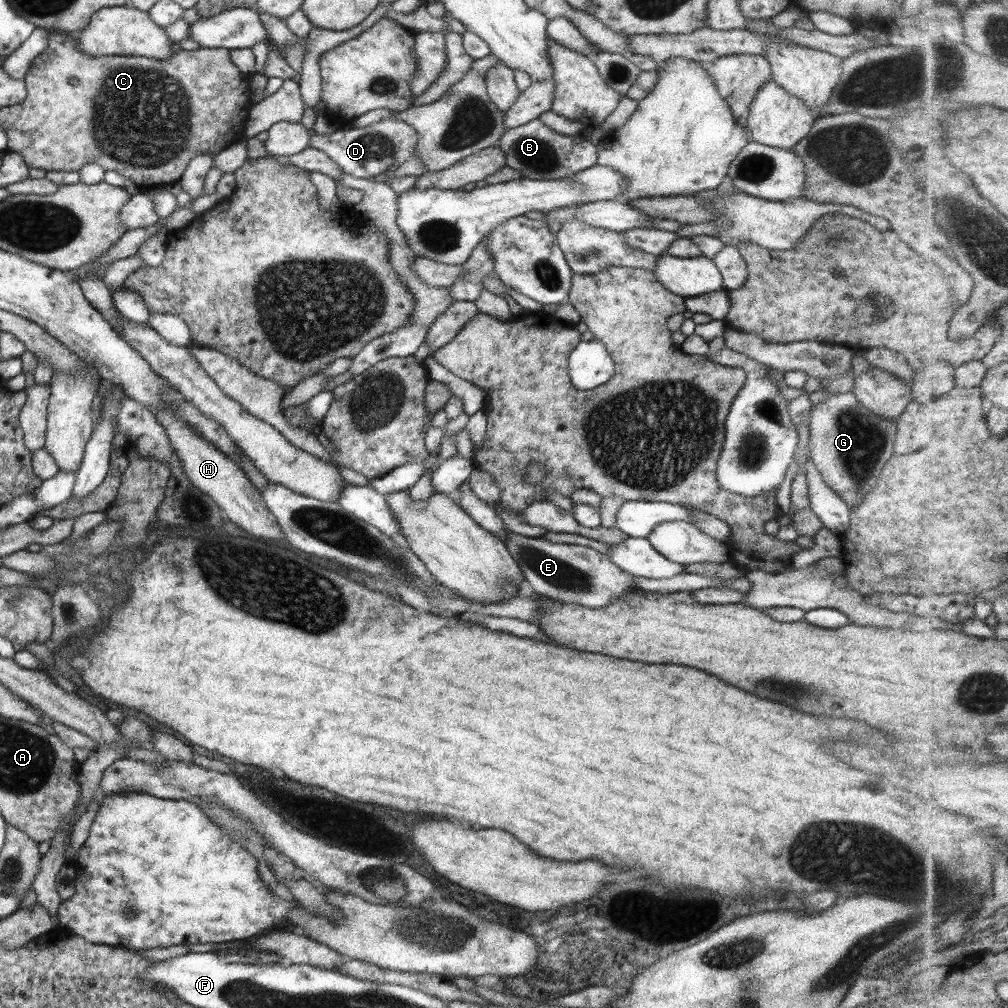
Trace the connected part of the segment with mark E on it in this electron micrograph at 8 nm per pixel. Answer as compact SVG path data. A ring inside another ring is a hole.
M507 531L501 541L519 567L523 582L537 595L599 608L625 593L640 589L636 588L632 575L619 570L607 554L602 555L589 547L550 542L542 537L527 538L511 531Z

